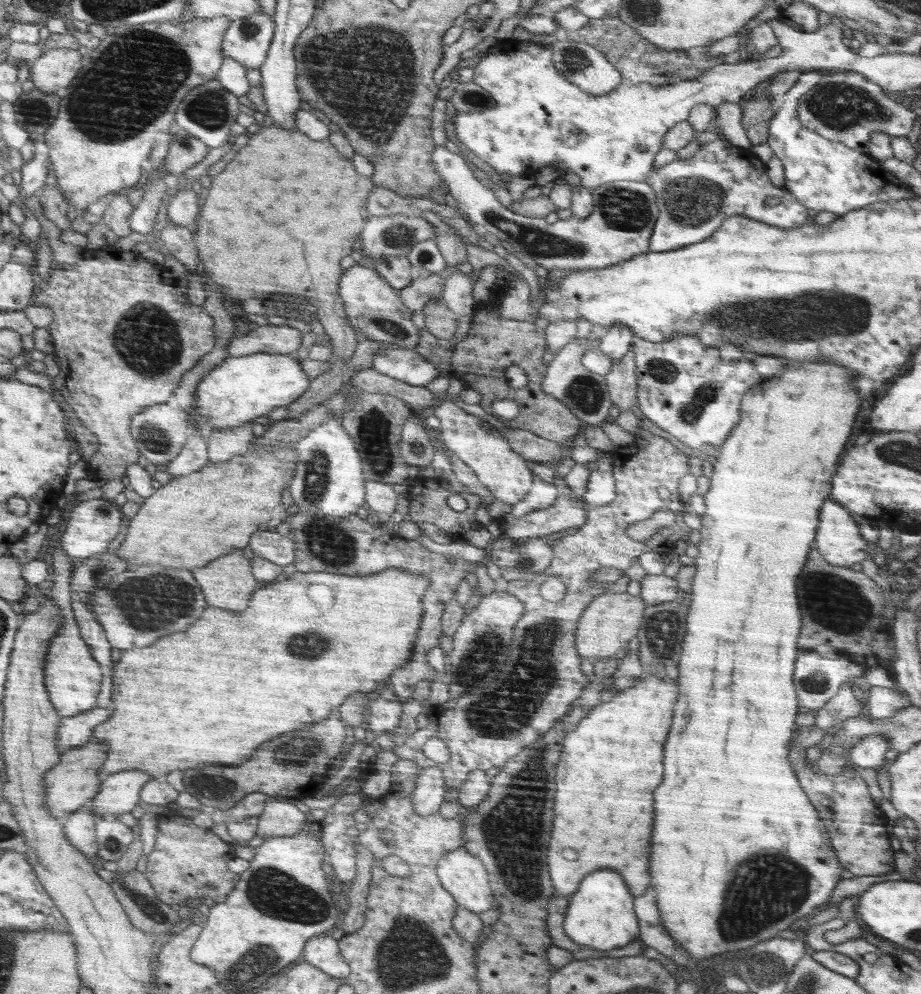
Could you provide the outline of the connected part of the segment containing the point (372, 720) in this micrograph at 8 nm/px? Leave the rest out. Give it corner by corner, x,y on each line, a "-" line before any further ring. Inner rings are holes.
376,698
370,702
368,708
367,723
369,728
375,734
396,728
400,723
402,711
403,702
398,698
395,700

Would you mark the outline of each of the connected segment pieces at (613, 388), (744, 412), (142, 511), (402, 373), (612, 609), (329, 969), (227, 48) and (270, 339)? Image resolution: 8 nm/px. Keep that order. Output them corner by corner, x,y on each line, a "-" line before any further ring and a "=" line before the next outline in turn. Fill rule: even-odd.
630,350
604,376
612,405
616,405
621,411
631,411
632,406
638,405
636,372
634,352
=
817,360
817,362
785,361
785,370
783,370
783,372
781,372
778,376
772,376
771,378
762,380
758,385
752,387
743,396
742,402
740,403
739,423
726,437
724,444
716,454
716,463
713,465
713,475
710,478
711,485
709,490
703,496
706,510
704,511
704,515
701,516
701,528
699,529
701,538
700,544
697,547
698,556
695,558
696,575
692,584
693,595
691,604
688,606
688,615
686,618
687,633
682,641
682,654
679,660
680,672
678,672
678,702
676,702
676,706
674,706
674,720
672,720
672,728
670,728
668,740
666,740
666,744
664,744
664,780
662,780
662,784
654,790
654,808
656,808
656,816
654,816
652,856
650,856
649,870
650,874
652,874
650,887
654,887
656,889
657,905
658,910
660,911
660,916
662,917
662,924
665,926
665,929
668,930
670,936
677,942
677,945
689,952
689,955
691,956
690,966
692,967
695,967
696,964
700,962
700,960
704,960
704,958
710,958
710,956
716,956
716,954
724,952
738,952
738,954
743,955
755,944
776,937
778,932
786,930
799,918
807,916
810,912
816,910
819,906
822,906
822,904
828,903
832,891
842,879
843,866
840,864
839,857
836,856
835,850
830,844
829,833
825,830
825,826
821,823
820,815
814,808
814,805
811,802
808,802
809,798
803,791
798,777
794,774
794,769
790,764
788,754
791,736
796,728
794,719
796,718
796,714
799,713
799,702
793,682
795,662
801,651
797,647
797,640
799,639
802,628
801,610
798,610
800,606
798,606
798,598
796,598
796,580
798,580
798,574
802,572
802,568
804,568
804,564
806,564
806,556
810,553
810,548
814,548
813,542
815,540
816,529
819,523
818,512
820,512
820,506
822,506
824,499
828,499
828,495
831,494
831,481
834,476
834,472
836,472
838,458
841,458
845,452
844,445
848,442
848,436
850,436
850,433
852,432
856,414
860,410
861,398
858,396
858,386
855,386
855,382
859,375
860,374
857,374
857,372
849,370
849,368
844,368
841,364
834,364
833,362
827,362
827,360
=
275,444
265,450
256,451
255,446
233,456
226,462
208,462
200,470
186,476
173,477
166,485
144,499
137,513
128,518
124,542
117,549
122,561
130,561
129,570
142,565
161,565
192,572
228,554
244,549
251,536
260,530
258,526
268,522
274,508
280,506
280,494
284,486
292,483
296,476
297,451
292,444
=
378,349
372,368
412,386
426,387
440,376
440,369
411,349
=
606,593
597,596
584,610
574,631
576,652
582,659
587,658
591,662
608,657
619,657
624,651
623,646
626,642
634,644
646,608
646,602
640,596
628,593
=
329,934
314,937
306,943
302,962
334,978
346,978
352,971
341,955
340,941
=
263,10
231,21
224,33
224,57
234,58
234,61
238,61
246,70
260,69
260,66
265,64
269,47
272,46
275,24
276,22
270,19
270,14
=
265,325
250,332
244,338
231,340
226,348
230,357
242,357
258,353
273,353
274,355
296,355
302,346
303,334
288,325

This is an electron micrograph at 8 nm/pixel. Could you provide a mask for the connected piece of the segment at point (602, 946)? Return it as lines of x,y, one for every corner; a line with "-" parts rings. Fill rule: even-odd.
598,870
580,882
580,890
569,898
563,927
568,938
576,944
597,950
610,950
626,946
639,936
639,922
634,912
634,897
614,870

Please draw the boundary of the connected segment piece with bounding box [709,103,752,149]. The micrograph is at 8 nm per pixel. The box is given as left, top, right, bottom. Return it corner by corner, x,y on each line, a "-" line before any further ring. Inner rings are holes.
722,103
714,112
709,130
717,126
733,146
751,149
752,145
741,126
743,109
736,103

